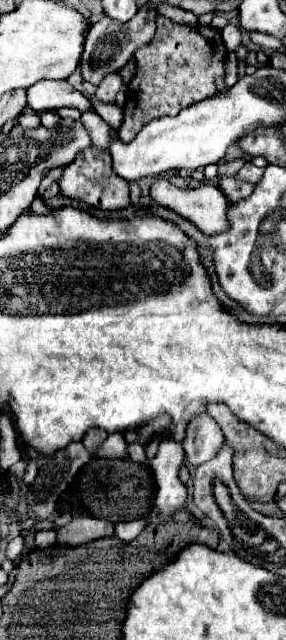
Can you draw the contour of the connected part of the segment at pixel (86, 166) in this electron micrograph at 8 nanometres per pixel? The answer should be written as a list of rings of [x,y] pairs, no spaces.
[[[91,145],[91,149],[83,149],[83,153],[79,153],[79,157],[75,157],[75,161],[65,167],[63,177],[59,179],[59,187],[63,195],[79,199],[91,207],[99,207],[103,211],[119,211],[131,205],[129,183],[123,181],[123,177],[115,175],[115,171],[111,169],[109,151],[99,149],[95,145]]]

